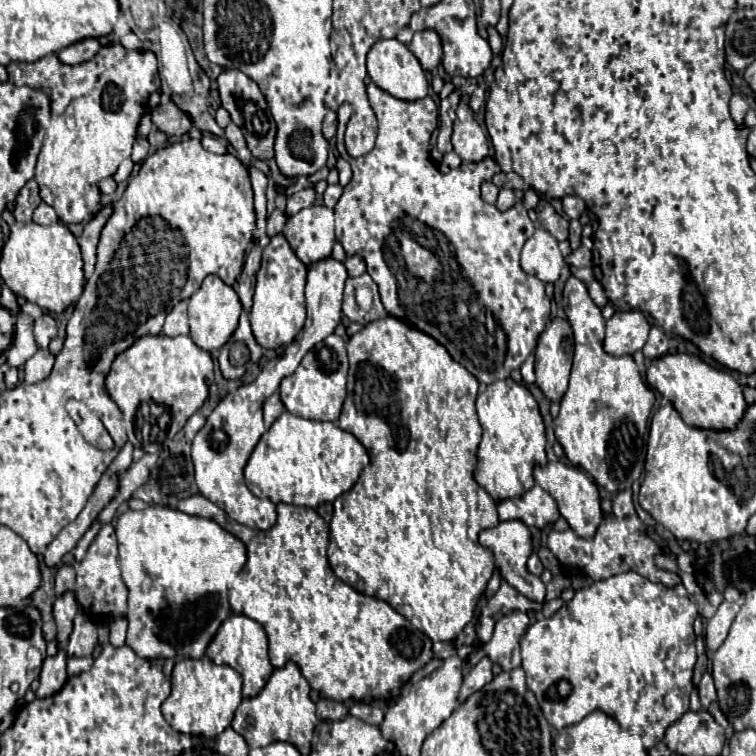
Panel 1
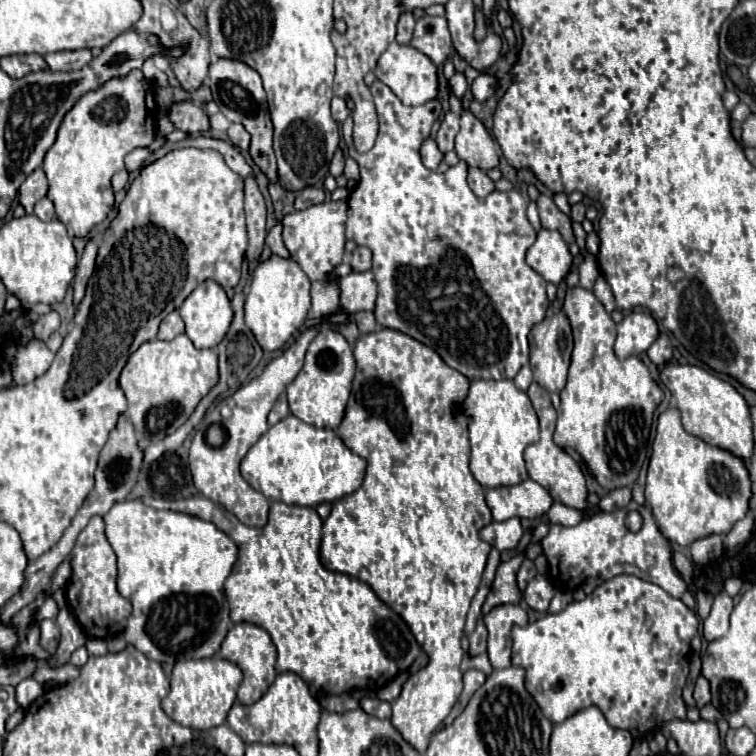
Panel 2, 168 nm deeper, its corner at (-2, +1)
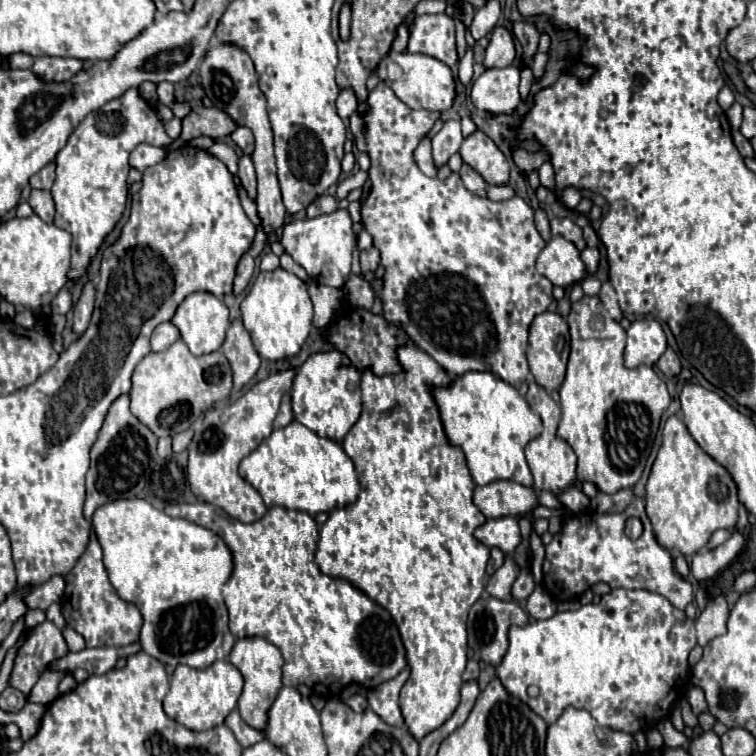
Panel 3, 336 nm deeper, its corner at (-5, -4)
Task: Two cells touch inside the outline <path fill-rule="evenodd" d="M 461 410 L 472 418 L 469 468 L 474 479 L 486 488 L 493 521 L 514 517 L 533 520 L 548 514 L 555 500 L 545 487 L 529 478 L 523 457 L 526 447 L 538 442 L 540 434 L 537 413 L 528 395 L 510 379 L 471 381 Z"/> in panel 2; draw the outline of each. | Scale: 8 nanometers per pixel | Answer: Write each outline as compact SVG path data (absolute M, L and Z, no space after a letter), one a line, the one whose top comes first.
M510 379L471 381L461 410L472 418L469 424L469 468L474 479L487 489L511 487L526 481L529 475L524 451L528 445L538 442L540 434L537 413L528 395Z
M530 478L511 487L486 488L486 503L493 521L506 521L514 517L538 519L548 514L554 502L550 492Z

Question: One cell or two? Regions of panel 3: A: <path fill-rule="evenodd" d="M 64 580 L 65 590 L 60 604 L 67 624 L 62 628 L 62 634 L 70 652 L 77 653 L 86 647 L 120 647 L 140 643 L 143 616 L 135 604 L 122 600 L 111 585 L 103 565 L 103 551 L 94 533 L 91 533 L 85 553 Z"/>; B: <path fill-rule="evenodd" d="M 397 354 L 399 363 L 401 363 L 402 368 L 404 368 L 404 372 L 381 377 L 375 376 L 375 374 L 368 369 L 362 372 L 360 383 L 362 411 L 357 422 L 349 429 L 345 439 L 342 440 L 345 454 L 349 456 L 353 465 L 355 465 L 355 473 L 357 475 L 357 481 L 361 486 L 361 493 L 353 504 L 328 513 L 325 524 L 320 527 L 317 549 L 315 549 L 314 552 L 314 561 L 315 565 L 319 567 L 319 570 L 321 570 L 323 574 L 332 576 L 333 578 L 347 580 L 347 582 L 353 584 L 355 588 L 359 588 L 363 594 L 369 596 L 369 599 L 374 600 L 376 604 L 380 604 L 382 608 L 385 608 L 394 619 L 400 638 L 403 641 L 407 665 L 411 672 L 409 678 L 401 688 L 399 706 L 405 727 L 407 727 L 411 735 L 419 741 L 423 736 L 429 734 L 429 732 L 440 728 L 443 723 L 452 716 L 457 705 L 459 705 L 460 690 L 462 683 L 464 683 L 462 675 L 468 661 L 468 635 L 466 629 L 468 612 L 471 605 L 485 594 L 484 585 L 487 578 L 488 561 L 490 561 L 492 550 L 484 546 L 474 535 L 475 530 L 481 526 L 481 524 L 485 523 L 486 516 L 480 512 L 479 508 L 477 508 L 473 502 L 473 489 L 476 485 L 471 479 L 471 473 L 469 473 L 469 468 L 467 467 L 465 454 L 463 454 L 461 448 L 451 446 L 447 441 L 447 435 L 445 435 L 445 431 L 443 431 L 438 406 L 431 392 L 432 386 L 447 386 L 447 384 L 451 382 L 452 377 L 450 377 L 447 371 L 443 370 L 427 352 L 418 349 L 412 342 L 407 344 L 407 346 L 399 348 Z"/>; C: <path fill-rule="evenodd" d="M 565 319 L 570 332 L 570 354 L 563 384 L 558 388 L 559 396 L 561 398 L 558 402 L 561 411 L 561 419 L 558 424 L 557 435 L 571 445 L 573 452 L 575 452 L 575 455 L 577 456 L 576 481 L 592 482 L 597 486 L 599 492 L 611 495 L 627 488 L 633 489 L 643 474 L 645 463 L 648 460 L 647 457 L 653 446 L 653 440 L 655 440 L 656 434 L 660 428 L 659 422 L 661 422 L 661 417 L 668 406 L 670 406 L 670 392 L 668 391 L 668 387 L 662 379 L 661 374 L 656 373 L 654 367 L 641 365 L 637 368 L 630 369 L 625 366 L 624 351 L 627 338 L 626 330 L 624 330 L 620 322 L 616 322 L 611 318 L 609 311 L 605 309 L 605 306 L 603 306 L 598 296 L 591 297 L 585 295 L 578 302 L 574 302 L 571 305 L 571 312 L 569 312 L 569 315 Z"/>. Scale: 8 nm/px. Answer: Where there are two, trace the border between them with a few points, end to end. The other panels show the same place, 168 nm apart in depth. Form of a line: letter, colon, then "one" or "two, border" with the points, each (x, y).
A: two, border (66, 626), (69, 625), (84, 640), (86, 646)
B: one
C: one

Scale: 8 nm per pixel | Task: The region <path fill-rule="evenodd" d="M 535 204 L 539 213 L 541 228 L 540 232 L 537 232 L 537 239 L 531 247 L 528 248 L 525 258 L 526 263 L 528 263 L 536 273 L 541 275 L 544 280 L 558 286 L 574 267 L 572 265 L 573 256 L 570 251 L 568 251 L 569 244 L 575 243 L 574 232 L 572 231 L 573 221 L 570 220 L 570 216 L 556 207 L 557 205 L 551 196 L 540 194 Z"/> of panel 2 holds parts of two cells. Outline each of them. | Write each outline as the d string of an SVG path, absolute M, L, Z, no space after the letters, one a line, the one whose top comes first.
M540 194L535 204L539 213L541 228L560 232L560 236L567 244L575 243L574 232L572 231L573 221L570 220L570 216L556 207L553 197Z
M540 228L537 239L528 248L526 263L544 280L558 286L574 267L568 246L560 232Z

